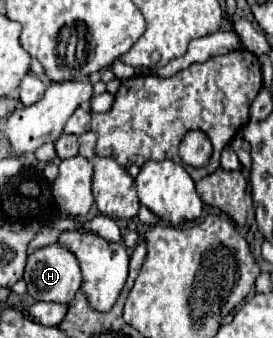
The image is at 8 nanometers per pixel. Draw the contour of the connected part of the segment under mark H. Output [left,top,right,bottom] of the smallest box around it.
[24,243,82,305]

